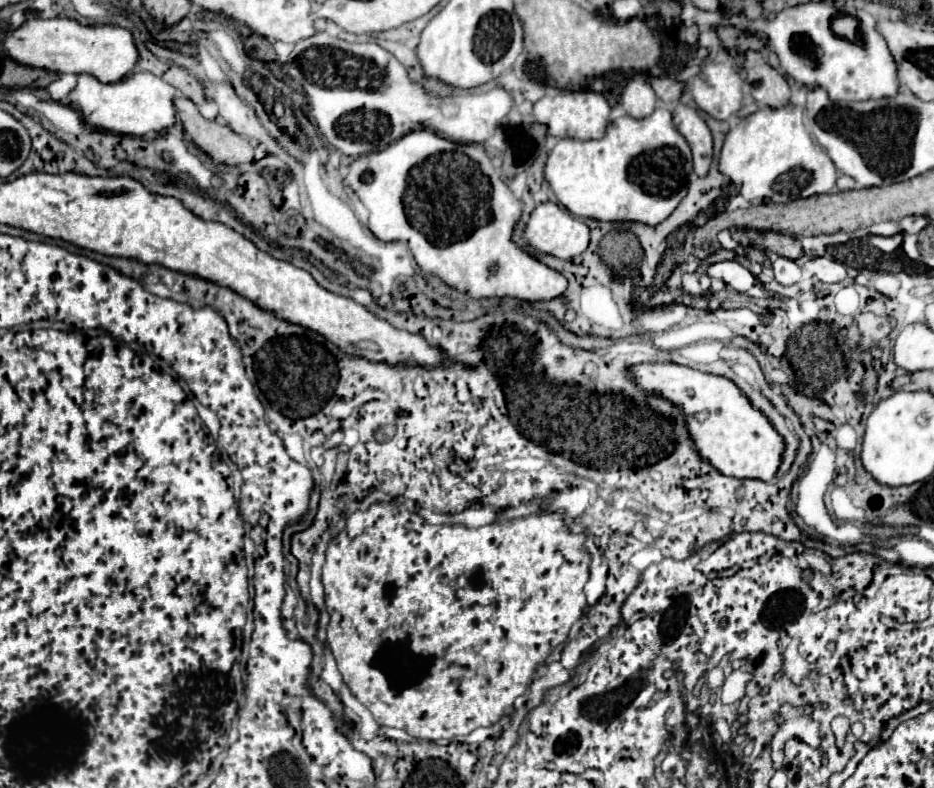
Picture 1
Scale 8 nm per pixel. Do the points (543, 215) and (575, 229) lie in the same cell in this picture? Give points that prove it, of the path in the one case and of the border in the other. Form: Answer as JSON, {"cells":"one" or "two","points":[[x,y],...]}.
{"cells":"one","points":[[575,230]]}

